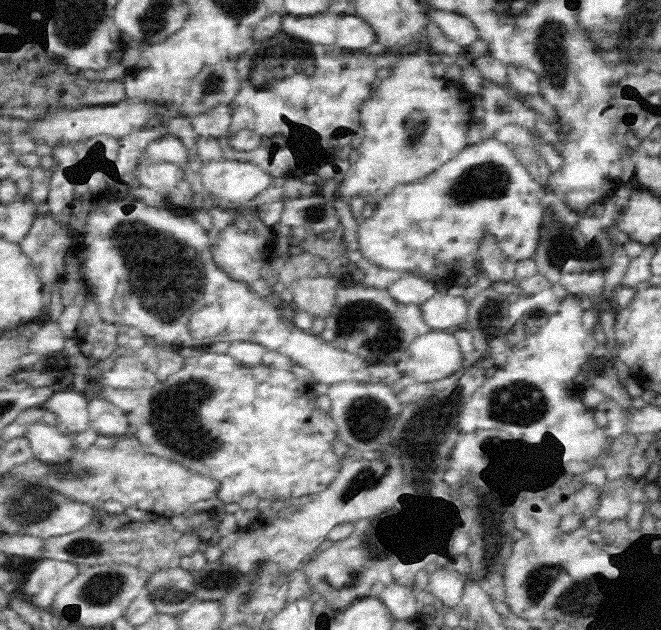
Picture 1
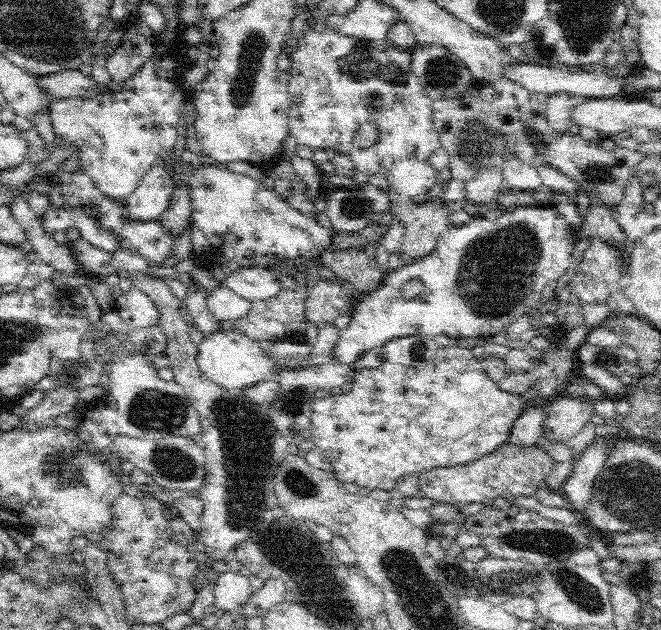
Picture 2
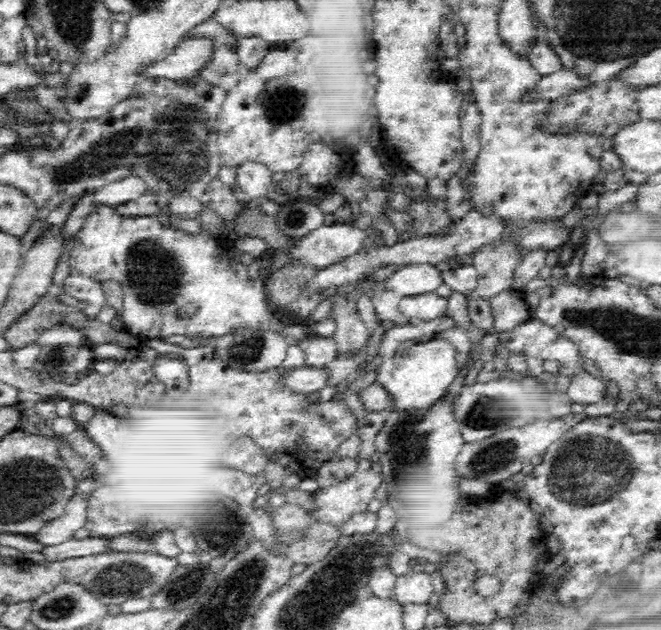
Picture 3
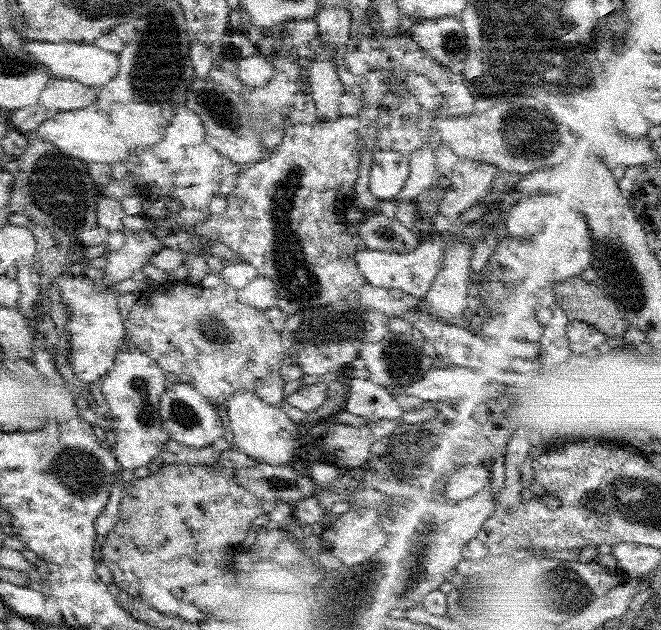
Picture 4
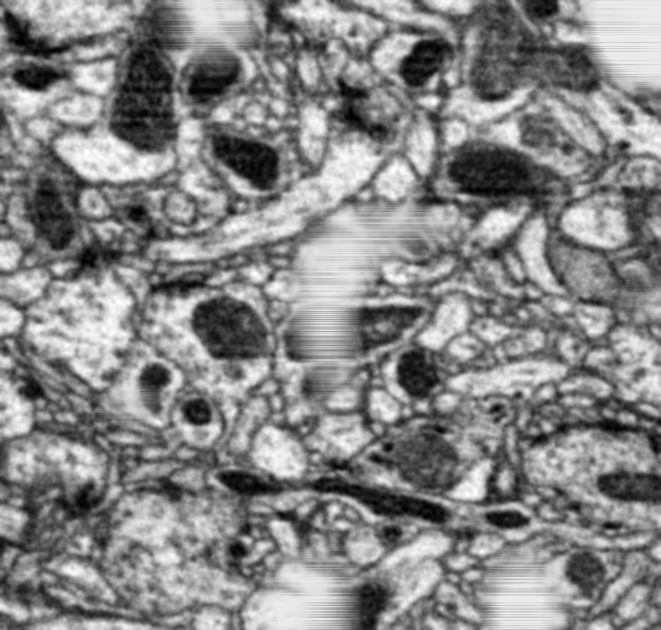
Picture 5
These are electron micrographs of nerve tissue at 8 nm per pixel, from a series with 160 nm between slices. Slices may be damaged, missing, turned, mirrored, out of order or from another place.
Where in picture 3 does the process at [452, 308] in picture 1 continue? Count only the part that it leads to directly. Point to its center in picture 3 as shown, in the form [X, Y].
[430, 306]

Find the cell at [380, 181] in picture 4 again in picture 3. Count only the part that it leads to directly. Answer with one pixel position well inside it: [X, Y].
[253, 179]

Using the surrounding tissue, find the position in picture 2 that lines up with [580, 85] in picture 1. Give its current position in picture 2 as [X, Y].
[75, 78]

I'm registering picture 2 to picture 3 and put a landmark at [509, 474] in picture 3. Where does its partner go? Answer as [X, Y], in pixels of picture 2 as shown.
[151, 474]

